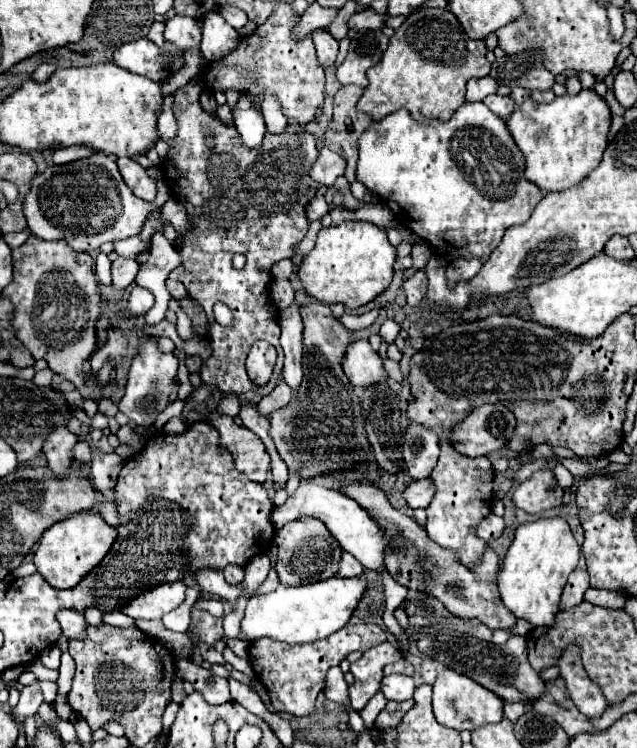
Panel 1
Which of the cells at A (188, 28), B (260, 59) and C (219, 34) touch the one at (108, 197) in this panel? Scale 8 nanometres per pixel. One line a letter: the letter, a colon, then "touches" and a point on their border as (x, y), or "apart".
A: apart
B: apart
C: apart

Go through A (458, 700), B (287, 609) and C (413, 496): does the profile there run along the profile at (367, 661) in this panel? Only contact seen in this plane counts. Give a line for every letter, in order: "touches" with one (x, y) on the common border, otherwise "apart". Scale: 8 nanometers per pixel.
A: apart
B: apart
C: apart

